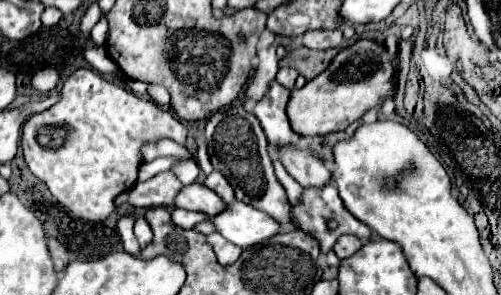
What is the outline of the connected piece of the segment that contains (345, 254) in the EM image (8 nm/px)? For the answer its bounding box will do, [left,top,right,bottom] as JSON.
[333,236,363,260]

